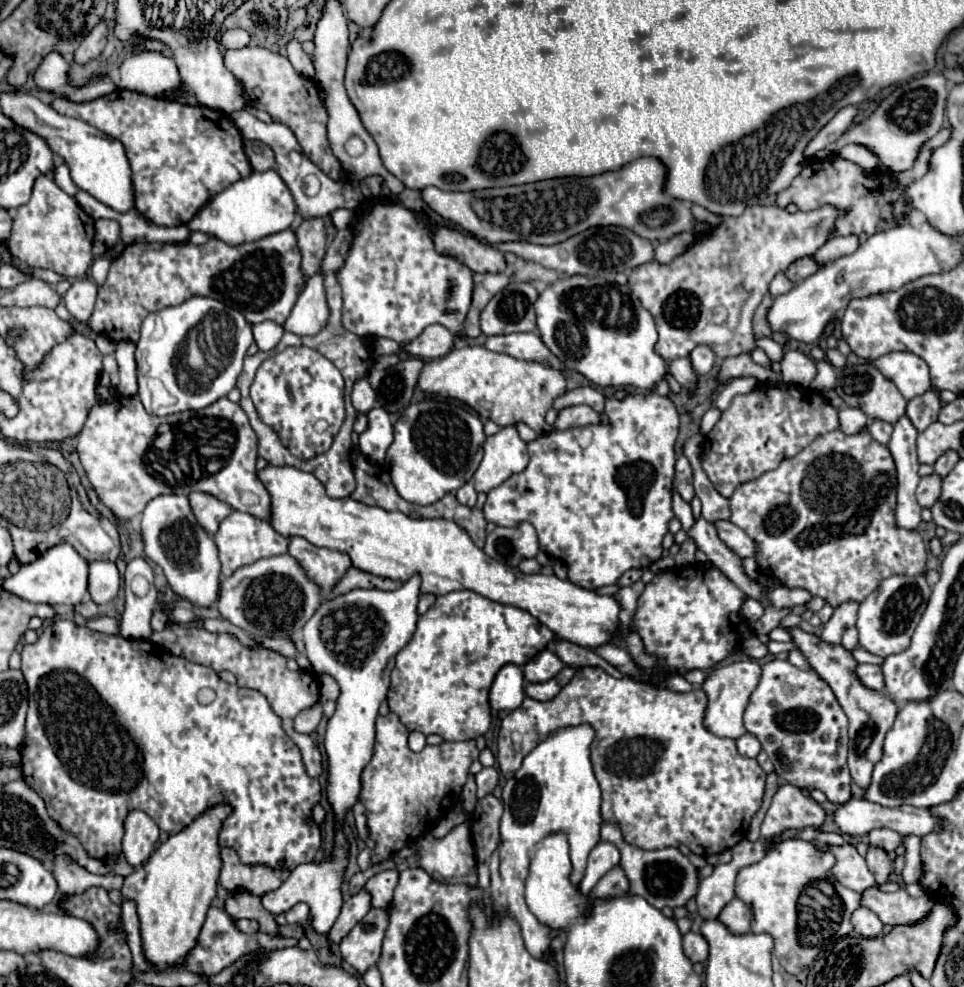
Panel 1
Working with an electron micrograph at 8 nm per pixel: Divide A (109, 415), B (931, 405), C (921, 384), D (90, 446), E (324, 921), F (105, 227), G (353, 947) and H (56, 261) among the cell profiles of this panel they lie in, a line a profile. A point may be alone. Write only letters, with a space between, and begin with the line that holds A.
A D
B
C
E
F
G
H

